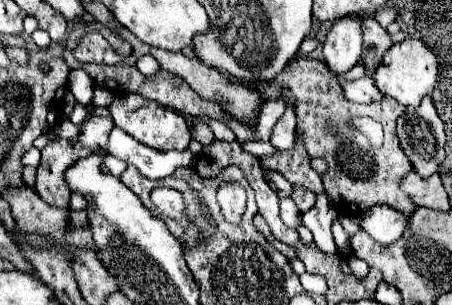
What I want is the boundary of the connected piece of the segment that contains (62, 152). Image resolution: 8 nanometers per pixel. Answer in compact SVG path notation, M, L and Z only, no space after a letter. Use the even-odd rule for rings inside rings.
M52 141L42 149L42 159L36 169L36 193L48 205L68 207L70 189L64 181L64 171L82 157L86 157L86 149L76 149L72 143Z

